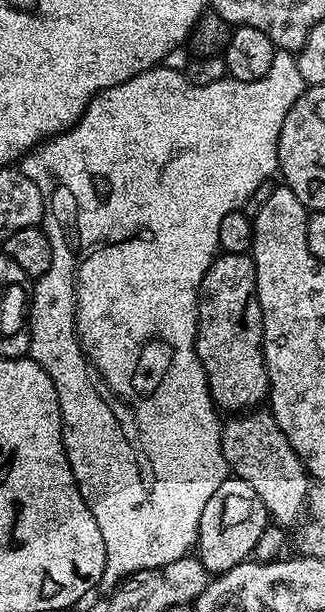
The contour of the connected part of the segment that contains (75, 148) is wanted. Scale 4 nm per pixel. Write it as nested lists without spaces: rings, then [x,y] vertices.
[[[278,50],[274,54],[274,66],[270,66],[270,74],[258,78],[254,82],[238,82],[231,78],[223,78],[224,80],[212,80],[209,84],[191,84],[178,69],[164,67],[168,66],[151,68],[134,78],[130,78],[126,82],[122,82],[118,86],[103,88],[103,90],[93,96],[91,102],[86,106],[84,113],[80,115],[79,120],[71,128],[67,128],[64,132],[59,132],[59,134],[45,140],[42,144],[37,144],[35,149],[29,152],[18,164],[20,171],[26,174],[26,178],[30,178],[38,186],[38,190],[42,190],[42,198],[44,199],[42,227],[45,234],[50,238],[50,250],[52,251],[50,270],[46,270],[46,274],[42,274],[35,281],[36,289],[32,292],[32,309],[29,310],[28,321],[26,321],[28,333],[32,335],[30,338],[30,358],[34,362],[38,362],[38,366],[42,366],[42,370],[46,370],[46,374],[50,374],[50,378],[54,382],[54,390],[58,394],[58,402],[60,403],[60,417],[64,423],[62,426],[64,449],[68,455],[70,466],[74,470],[74,478],[78,482],[78,490],[82,494],[82,498],[86,502],[90,514],[94,514],[94,522],[98,522],[98,530],[102,530],[102,542],[106,546],[106,566],[104,567],[104,576],[99,582],[99,587],[101,589],[104,588],[104,590],[115,588],[117,584],[135,573],[148,572],[152,568],[161,568],[178,558],[189,555],[197,547],[202,531],[206,502],[210,502],[210,494],[214,494],[214,490],[218,490],[218,486],[222,486],[222,482],[229,479],[230,469],[226,458],[222,454],[222,438],[220,437],[222,420],[221,417],[216,417],[218,409],[216,403],[212,400],[212,392],[208,389],[208,379],[204,373],[204,368],[200,365],[200,359],[196,356],[196,306],[200,299],[200,280],[204,277],[206,270],[220,252],[218,226],[222,226],[222,218],[226,218],[226,214],[243,209],[247,200],[251,198],[252,192],[256,191],[258,187],[263,187],[266,181],[272,178],[268,176],[273,175],[275,177],[277,175],[278,138],[282,130],[282,122],[286,122],[286,114],[290,110],[290,106],[294,106],[294,102],[298,102],[298,98],[306,87],[302,74],[298,74],[295,55],[283,50]]]

